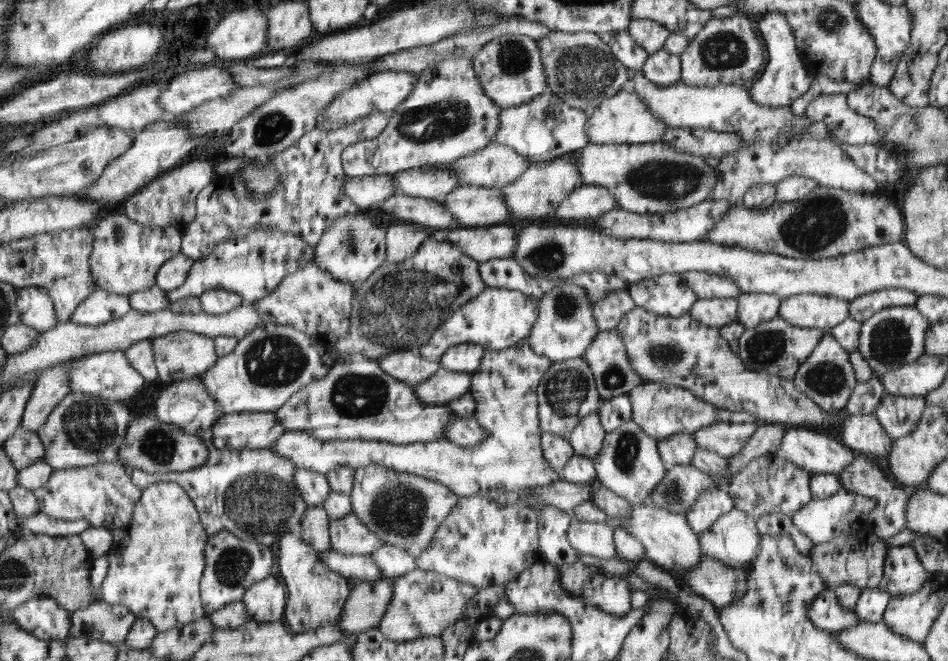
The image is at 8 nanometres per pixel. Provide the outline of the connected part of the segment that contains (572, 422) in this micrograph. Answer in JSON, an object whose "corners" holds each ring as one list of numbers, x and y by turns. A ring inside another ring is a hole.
{"corners":[[583,357,553,363,537,388,539,424,542,433,567,437,584,418,597,412,602,403,594,372]]}

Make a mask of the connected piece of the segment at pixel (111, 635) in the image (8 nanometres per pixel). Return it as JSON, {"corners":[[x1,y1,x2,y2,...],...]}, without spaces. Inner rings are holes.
{"corners":[[94,599,73,612,70,637,88,637,97,641,122,643,135,624,136,615,126,605,111,605,104,599]]}

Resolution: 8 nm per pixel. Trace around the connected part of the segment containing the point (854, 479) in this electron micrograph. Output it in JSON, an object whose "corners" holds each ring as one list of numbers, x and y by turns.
{"corners":[[856,455,854,461,846,465,838,477,842,482,841,486,846,490,866,496,866,498,872,498,876,502,877,507,870,513,869,520,874,525,875,533,885,540,898,535,906,528,908,520,906,520,905,511,913,491,911,489,904,490,904,488,898,487,898,484,894,485,893,482,890,482,884,470,878,465,876,458,873,459,874,462,867,455]]}

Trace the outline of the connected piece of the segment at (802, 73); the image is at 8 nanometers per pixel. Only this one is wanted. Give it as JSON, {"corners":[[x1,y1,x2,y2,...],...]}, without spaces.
{"corners":[[772,11,762,15,758,18,757,27,760,28,759,32,766,41,767,50,772,59,768,60,767,67,764,68,764,76,760,76,756,84,750,86,752,100,756,104,770,106,770,108,789,107,796,98,800,98,810,88,818,70,804,62,796,45,792,28,782,12]]}

